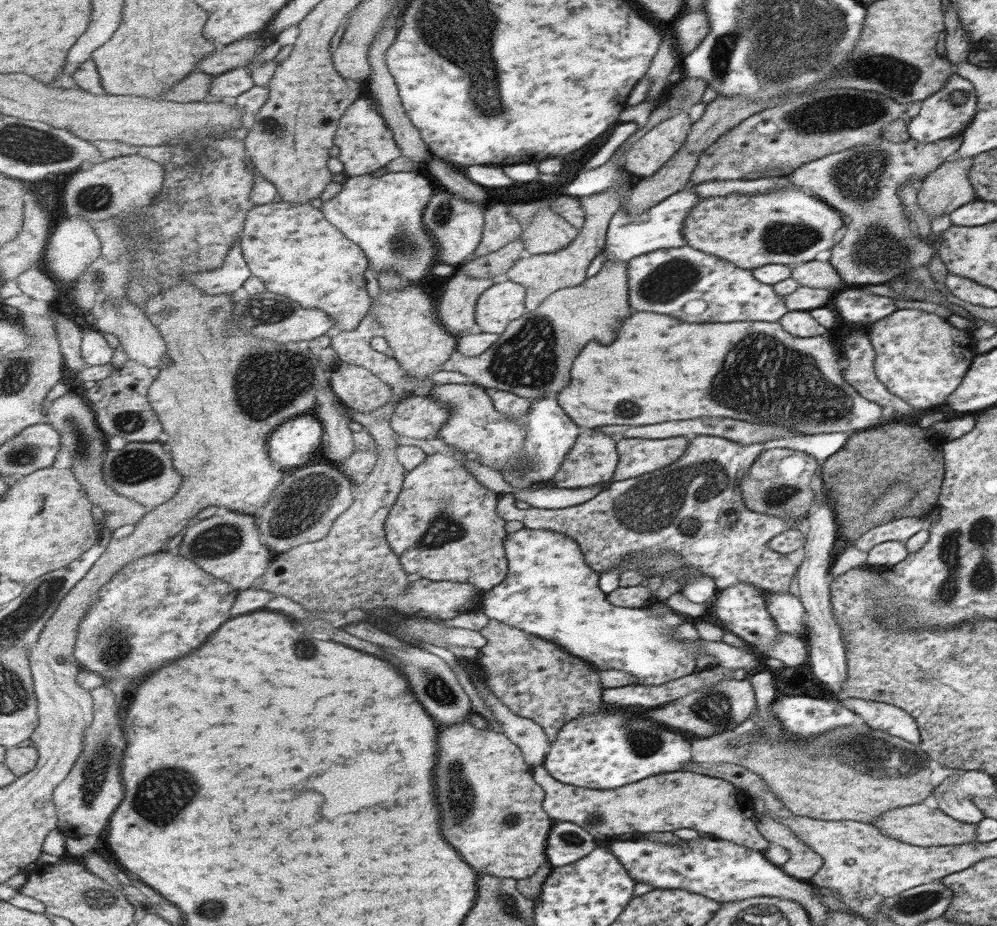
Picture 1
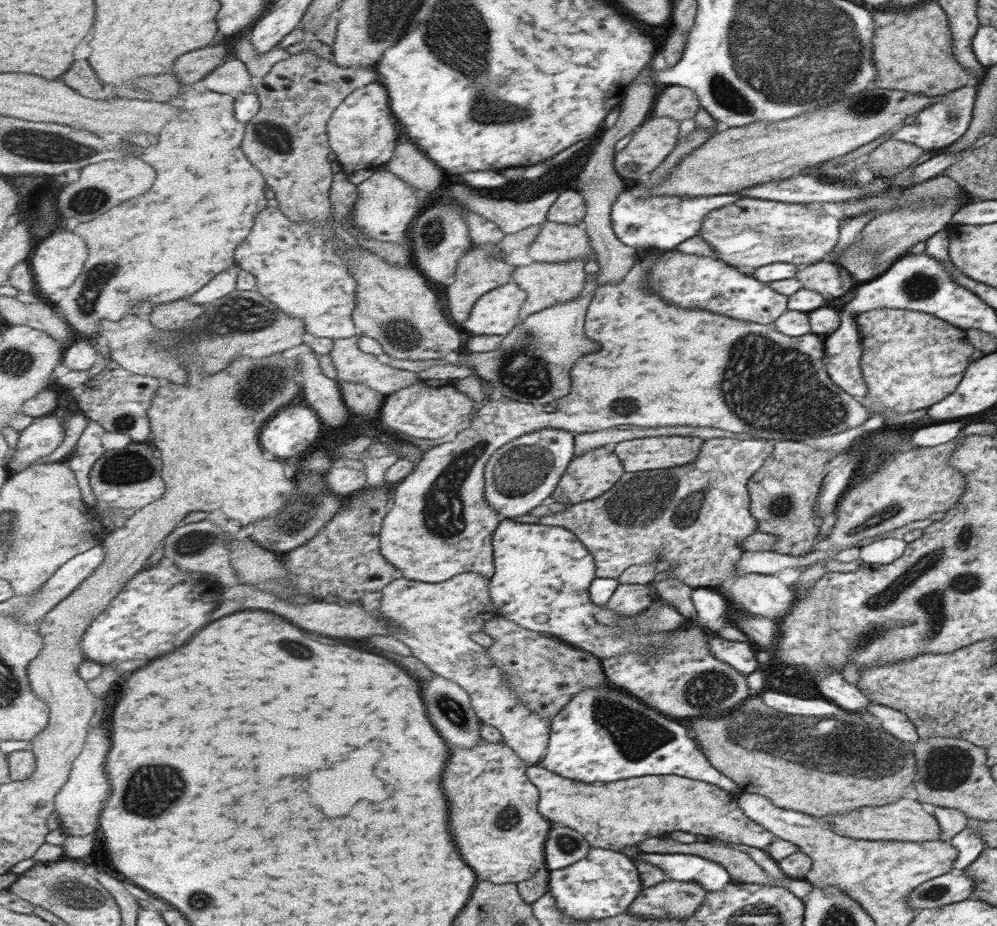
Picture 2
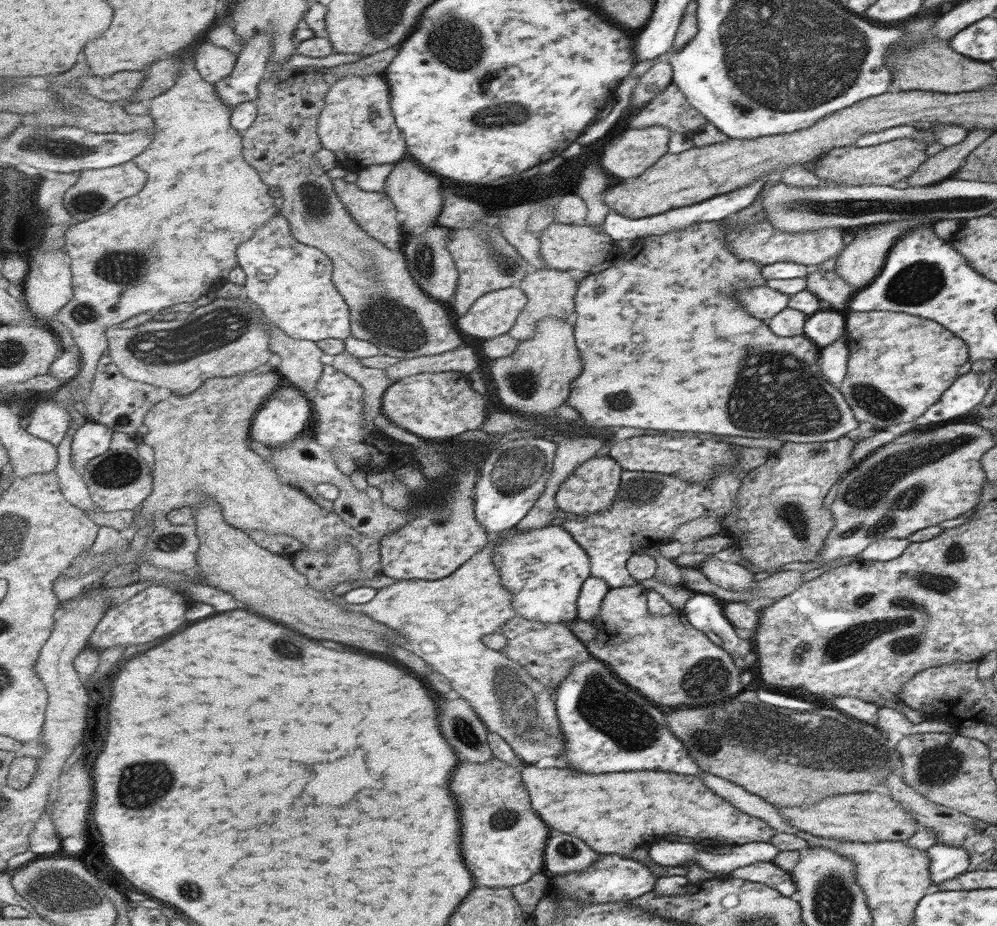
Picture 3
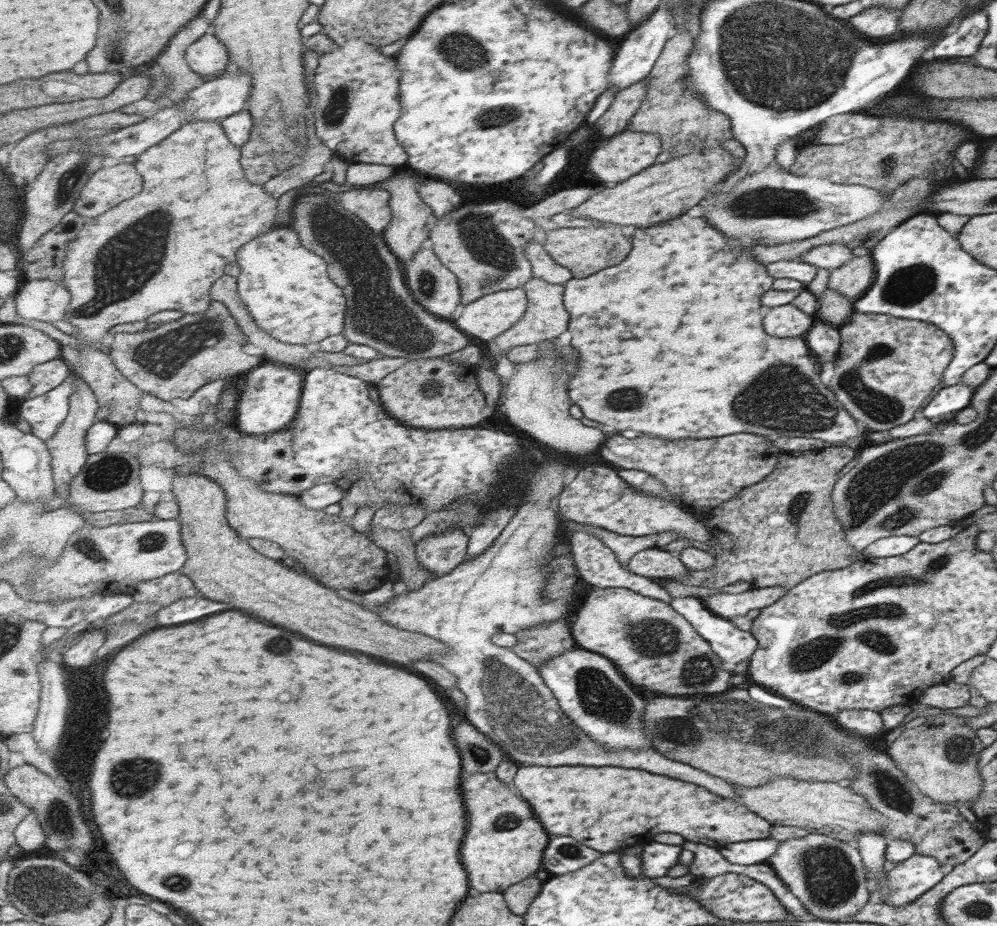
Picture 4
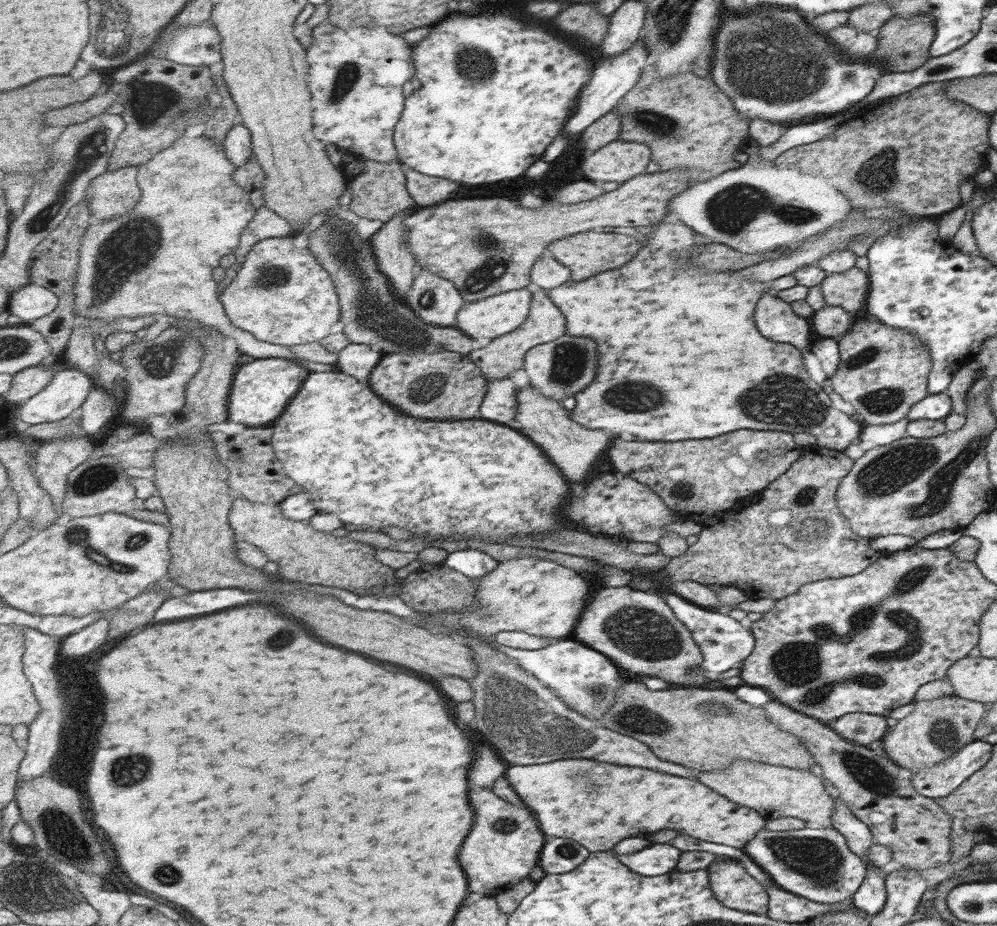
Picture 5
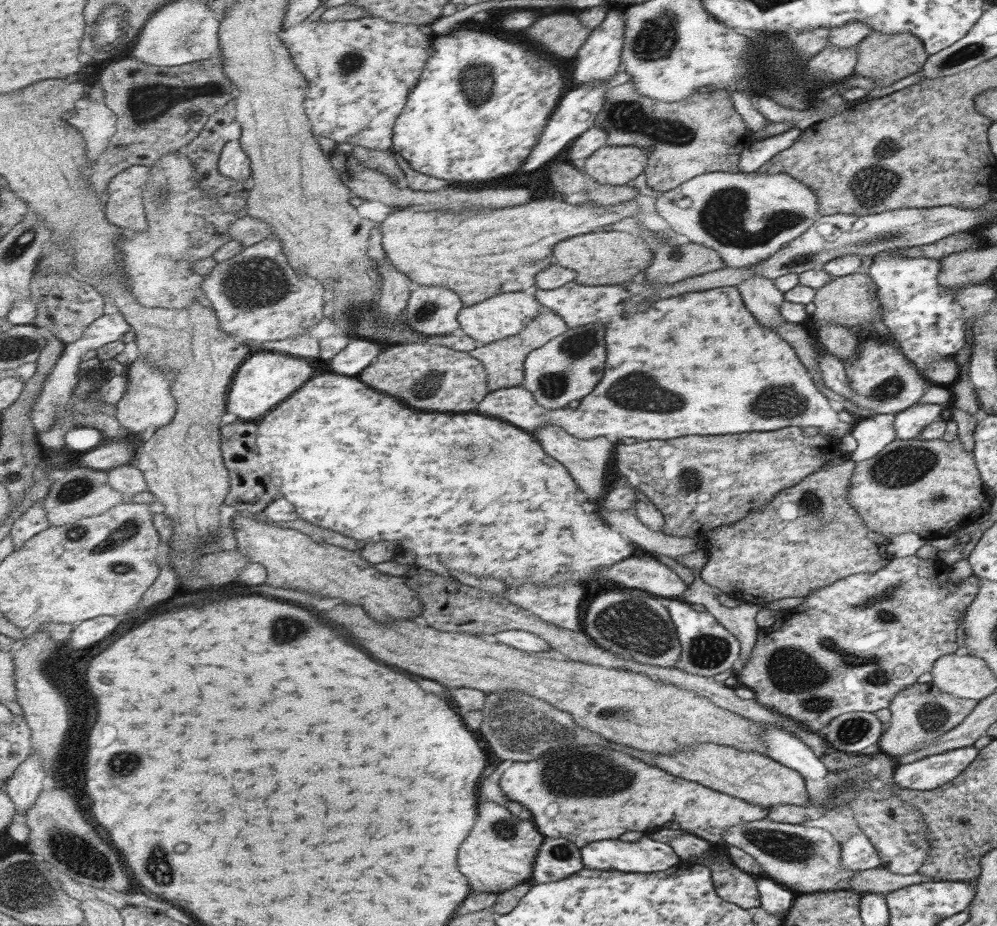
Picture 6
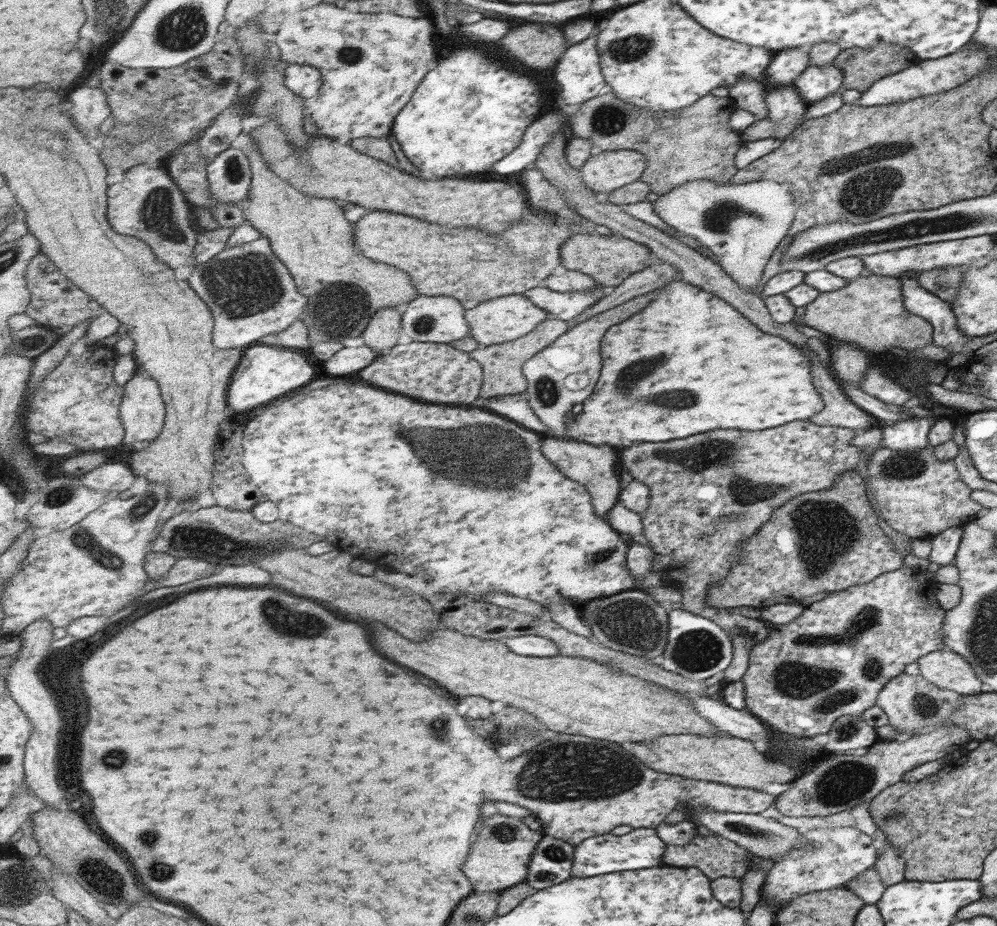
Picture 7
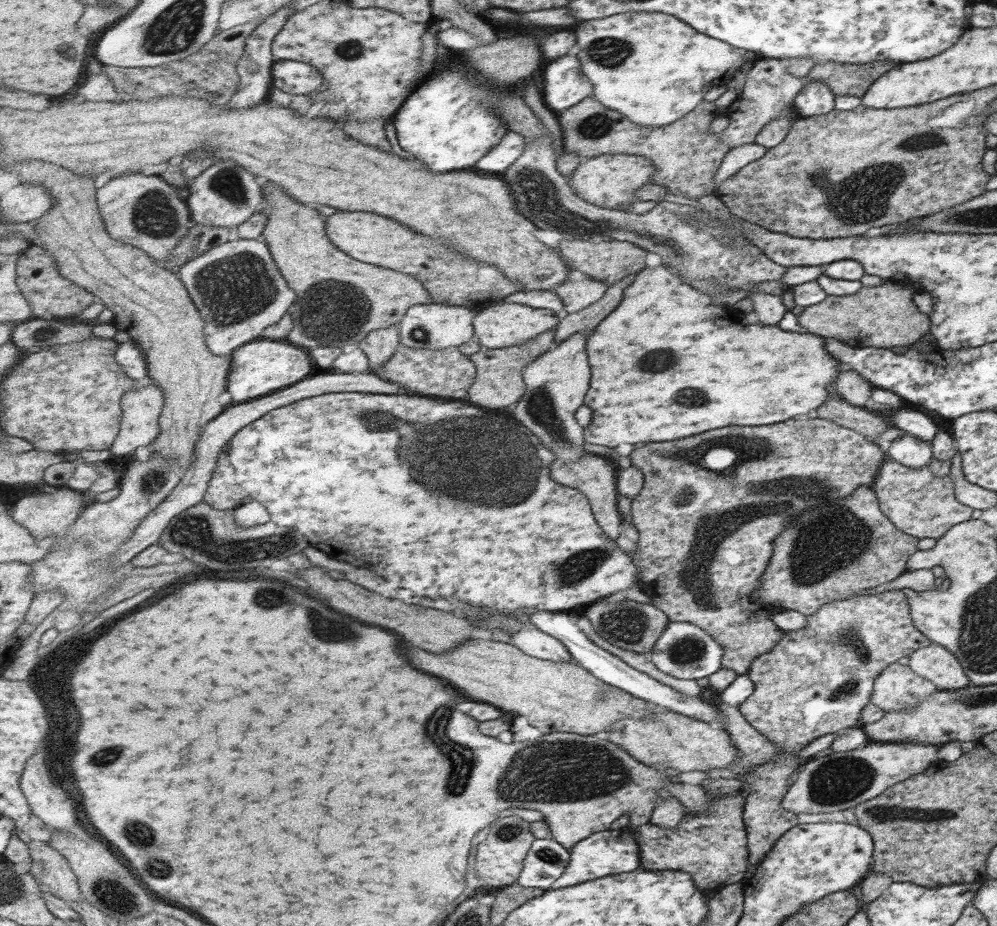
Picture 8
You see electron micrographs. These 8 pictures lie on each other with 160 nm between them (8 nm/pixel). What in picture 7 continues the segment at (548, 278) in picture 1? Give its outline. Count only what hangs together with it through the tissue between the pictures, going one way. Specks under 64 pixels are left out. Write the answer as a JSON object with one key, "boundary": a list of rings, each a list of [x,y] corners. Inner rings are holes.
{"boundary":[[[550,317],[540,322],[533,331],[510,343],[482,346],[470,353],[474,360],[479,361],[484,368],[485,384],[483,384],[480,399],[490,399],[522,393],[526,390],[526,377],[521,374],[521,364],[531,359],[536,353],[549,346],[558,336],[565,334],[567,324],[563,320]]]}

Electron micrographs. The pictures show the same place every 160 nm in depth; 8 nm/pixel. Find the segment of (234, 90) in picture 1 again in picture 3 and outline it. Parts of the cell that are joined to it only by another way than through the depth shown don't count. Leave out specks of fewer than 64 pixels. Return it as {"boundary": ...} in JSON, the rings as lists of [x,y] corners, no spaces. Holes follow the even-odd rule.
{"boundary":[[[208,40],[196,48],[195,56],[198,72],[206,82],[217,85],[227,79],[235,70],[238,55],[229,49],[221,48]]]}

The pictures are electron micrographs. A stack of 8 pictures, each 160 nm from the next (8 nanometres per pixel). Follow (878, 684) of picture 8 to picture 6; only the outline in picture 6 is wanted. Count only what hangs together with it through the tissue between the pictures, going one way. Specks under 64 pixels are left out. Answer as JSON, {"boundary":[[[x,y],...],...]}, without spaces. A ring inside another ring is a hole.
{"boundary":[[[917,683],[899,691],[891,700],[889,728],[881,733],[876,745],[879,752],[893,758],[909,755],[910,752],[934,742],[936,738],[958,726],[973,710],[976,702],[968,699],[959,699],[946,694],[929,683]]]}

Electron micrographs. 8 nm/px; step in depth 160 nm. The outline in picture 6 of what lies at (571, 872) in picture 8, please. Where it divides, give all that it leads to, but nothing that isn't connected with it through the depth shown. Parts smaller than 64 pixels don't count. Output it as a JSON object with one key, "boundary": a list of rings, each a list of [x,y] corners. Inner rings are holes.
{"boundary":[[[647,836],[641,842],[619,842],[619,840],[595,841],[580,848],[580,855],[585,868],[593,870],[619,870],[619,872],[661,872],[679,862],[678,856],[667,844],[649,840]]]}

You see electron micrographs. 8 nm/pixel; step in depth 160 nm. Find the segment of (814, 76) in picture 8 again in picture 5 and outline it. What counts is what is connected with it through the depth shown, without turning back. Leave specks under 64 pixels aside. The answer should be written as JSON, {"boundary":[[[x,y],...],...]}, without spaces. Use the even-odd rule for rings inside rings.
{"boundary":[[[919,13],[907,18],[891,16],[877,30],[877,46],[869,54],[867,61],[879,63],[885,69],[885,73],[911,72],[930,59],[928,48],[934,36],[934,18],[927,13]]]}

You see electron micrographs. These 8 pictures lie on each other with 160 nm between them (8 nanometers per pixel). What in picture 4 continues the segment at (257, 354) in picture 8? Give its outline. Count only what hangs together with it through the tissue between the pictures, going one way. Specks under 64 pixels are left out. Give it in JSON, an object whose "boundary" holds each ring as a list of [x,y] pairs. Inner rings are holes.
{"boundary":[[[264,361],[240,378],[244,383],[239,402],[236,429],[244,434],[269,434],[287,429],[299,412],[306,373],[293,366]]]}

